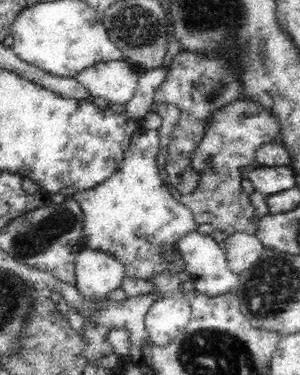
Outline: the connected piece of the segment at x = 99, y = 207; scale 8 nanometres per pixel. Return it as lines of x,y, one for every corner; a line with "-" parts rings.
142,126
132,135
128,150
120,168
112,173
108,180
90,188
76,192
70,198
77,200
84,214
83,236
85,245
92,251
113,255
125,266
125,274
130,279
144,279
150,281
156,274
184,275
186,263
176,249
177,244
187,232
196,231
198,224
193,213
178,199
173,197
171,189
159,176
157,154
161,149
161,140
157,130
148,130

